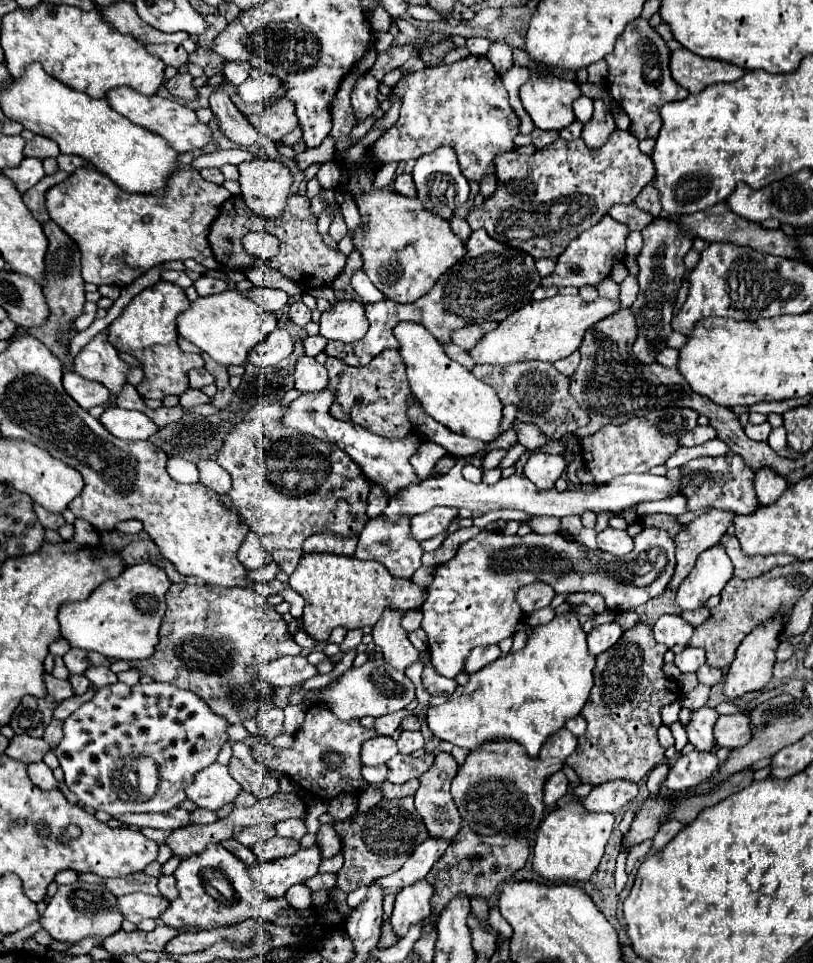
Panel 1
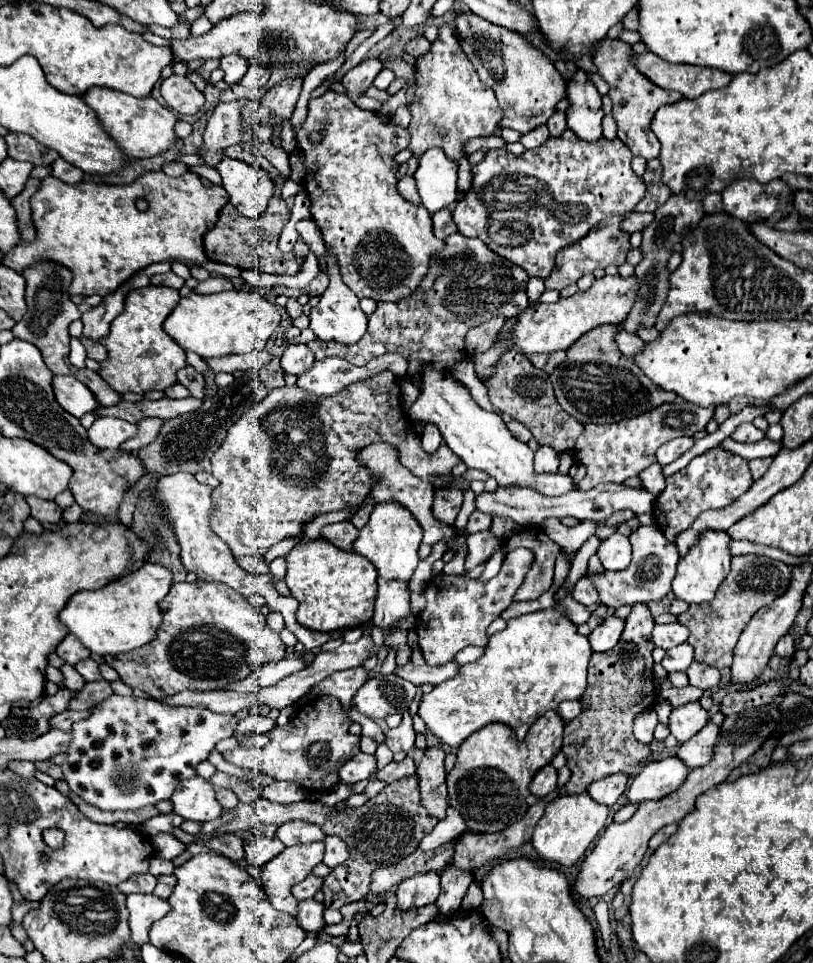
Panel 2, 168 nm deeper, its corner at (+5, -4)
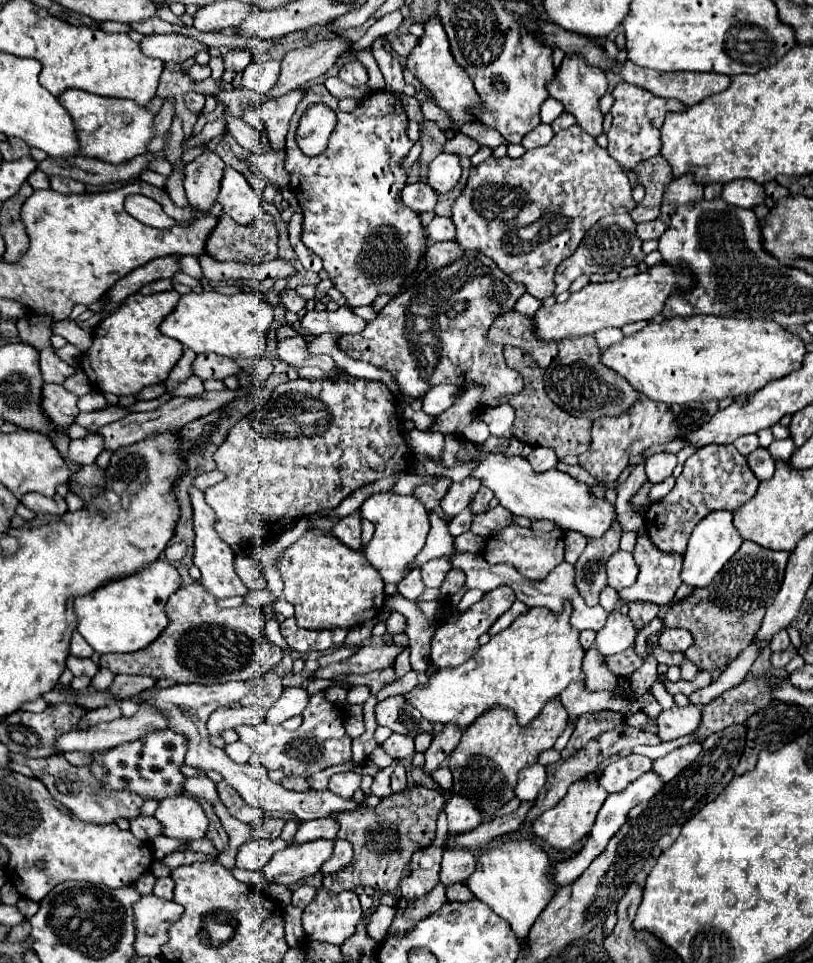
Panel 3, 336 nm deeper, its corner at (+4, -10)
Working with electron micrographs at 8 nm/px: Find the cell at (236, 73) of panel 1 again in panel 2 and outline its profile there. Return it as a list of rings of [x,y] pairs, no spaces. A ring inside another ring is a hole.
[[[230,56],[230,58],[222,58],[220,60],[220,68],[224,70],[224,82],[234,86],[248,70],[248,62],[244,58],[238,56]]]

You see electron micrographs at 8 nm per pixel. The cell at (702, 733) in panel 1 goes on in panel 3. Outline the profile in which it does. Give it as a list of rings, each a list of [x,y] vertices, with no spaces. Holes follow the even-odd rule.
[[[673,706],[657,716],[657,728],[659,728],[657,736],[663,742],[687,736],[699,726],[699,720],[701,720],[701,710],[697,706],[685,706],[685,708]]]

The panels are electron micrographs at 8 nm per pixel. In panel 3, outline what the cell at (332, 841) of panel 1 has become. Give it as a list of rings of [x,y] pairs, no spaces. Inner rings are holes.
[[[337,840],[335,842],[335,852],[333,856],[321,866],[321,872],[323,874],[333,874],[333,872],[339,872],[343,866],[347,866],[351,862],[351,856],[353,856],[353,848],[347,840]]]

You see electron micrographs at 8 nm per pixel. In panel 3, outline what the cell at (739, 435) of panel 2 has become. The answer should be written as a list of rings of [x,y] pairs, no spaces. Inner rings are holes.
[[[751,434],[751,436],[743,436],[743,438],[739,438],[739,440],[735,440],[735,444],[733,444],[743,456],[747,456],[749,452],[753,452],[755,448],[759,448],[759,438],[757,438],[757,434]]]

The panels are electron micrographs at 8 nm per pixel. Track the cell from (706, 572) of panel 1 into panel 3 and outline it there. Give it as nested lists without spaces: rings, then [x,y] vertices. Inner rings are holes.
[[[729,510],[711,512],[709,516],[705,516],[691,532],[687,552],[685,552],[683,570],[681,570],[683,582],[693,588],[707,586],[715,578],[715,574],[725,566],[725,562],[739,550],[741,542],[743,542],[743,538],[737,532],[737,528],[733,526],[733,514]]]

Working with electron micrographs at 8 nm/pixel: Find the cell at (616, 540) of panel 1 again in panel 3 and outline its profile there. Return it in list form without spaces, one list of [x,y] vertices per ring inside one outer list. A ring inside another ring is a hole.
[[[619,550],[611,560],[607,562],[607,576],[609,576],[609,586],[615,588],[617,592],[635,584],[637,578],[637,564],[629,552]]]

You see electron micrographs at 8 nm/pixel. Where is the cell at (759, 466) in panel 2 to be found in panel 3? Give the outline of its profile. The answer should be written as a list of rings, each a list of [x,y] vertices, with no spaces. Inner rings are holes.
[[[757,448],[755,452],[751,452],[747,456],[747,462],[749,462],[749,468],[753,470],[753,474],[763,482],[763,480],[769,480],[775,472],[775,462],[769,454],[767,448]]]

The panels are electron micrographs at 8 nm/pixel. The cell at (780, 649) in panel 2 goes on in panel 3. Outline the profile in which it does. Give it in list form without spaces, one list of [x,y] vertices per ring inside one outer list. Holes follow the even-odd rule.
[[[779,630],[773,638],[771,638],[771,644],[769,644],[769,648],[773,650],[773,652],[783,652],[787,646],[791,644],[791,640],[789,640],[789,636],[787,636],[787,632],[785,630]]]

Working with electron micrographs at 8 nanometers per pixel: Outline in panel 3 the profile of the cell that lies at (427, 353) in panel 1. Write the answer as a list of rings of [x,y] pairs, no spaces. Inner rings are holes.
[[[475,444],[475,448],[477,456],[471,462],[477,464],[477,470],[473,476],[479,478],[483,486],[493,490],[499,504],[511,514],[525,516],[529,520],[549,520],[561,530],[583,534],[587,540],[601,538],[615,522],[615,504],[593,496],[587,484],[571,478],[567,472],[557,468],[551,468],[551,472],[535,472],[531,464],[527,464],[527,460],[521,456],[507,458],[505,454],[481,454],[481,446]]]

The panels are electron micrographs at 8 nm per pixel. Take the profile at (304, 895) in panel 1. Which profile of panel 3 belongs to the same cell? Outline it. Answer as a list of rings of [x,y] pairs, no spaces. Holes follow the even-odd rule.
[[[319,888],[313,902],[303,910],[301,924],[305,930],[305,944],[319,940],[341,946],[355,934],[361,914],[363,910],[357,894],[331,894],[325,888]]]

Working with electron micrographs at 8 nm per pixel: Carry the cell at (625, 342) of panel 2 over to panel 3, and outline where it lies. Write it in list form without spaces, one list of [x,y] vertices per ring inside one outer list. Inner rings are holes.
[[[603,328],[603,330],[595,332],[593,336],[597,340],[597,346],[603,350],[603,348],[609,348],[611,344],[619,342],[623,338],[623,332],[621,332],[621,328]]]

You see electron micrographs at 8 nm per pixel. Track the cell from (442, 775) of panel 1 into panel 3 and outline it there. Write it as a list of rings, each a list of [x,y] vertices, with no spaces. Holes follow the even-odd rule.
[[[447,724],[439,734],[433,736],[431,746],[425,752],[425,772],[433,774],[439,764],[451,754],[451,750],[457,746],[463,730],[457,724]]]

